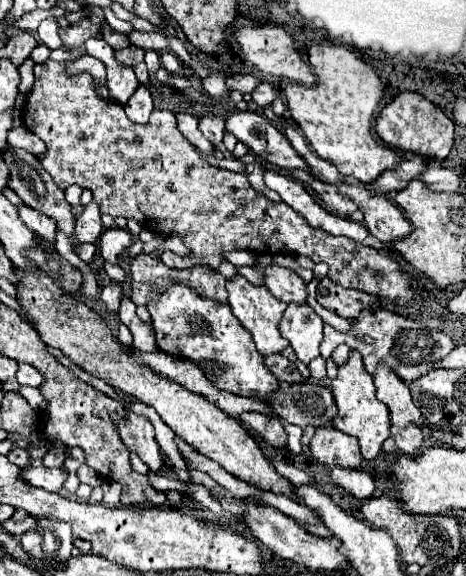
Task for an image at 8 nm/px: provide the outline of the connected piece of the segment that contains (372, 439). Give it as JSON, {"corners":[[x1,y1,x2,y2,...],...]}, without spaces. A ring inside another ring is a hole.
{"corners":[[356,350,350,352,348,362,338,368,338,376,332,380,330,390,332,390,336,406,338,406,338,416,334,420,334,428,338,428,350,436,356,436,360,440,360,452,366,460,376,458,382,448,382,442,390,436,390,418,388,418,386,404,378,402,378,398,374,394,374,380,364,370,362,354,358,354]]}

